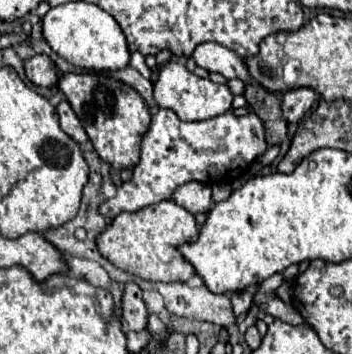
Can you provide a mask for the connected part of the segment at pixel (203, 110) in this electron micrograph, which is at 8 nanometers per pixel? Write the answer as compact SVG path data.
M169 61L161 67L157 81L155 81L155 101L163 109L171 109L181 117L183 121L205 121L211 117L217 117L221 113L227 113L233 103L233 95L227 89L227 85L217 85L211 79L201 79L193 75L183 63Z

